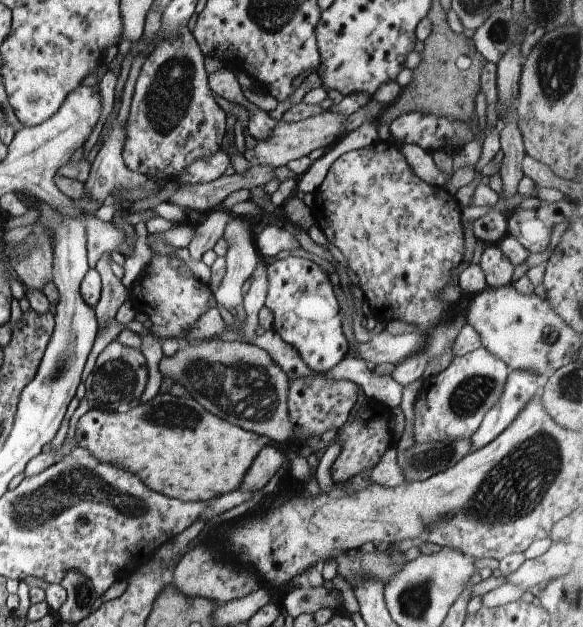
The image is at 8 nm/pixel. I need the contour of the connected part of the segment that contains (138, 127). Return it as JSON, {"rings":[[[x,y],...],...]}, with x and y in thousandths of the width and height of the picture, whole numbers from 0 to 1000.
{"rings":[[[321,43],[310,48],[309,57],[276,64],[249,99],[233,126],[226,152],[209,244],[211,257],[216,268],[226,274],[247,279],[271,279],[273,274],[274,282],[292,289],[305,282],[331,255],[376,241],[389,211],[389,180],[369,161],[357,134],[358,118],[350,102],[352,89]]]}

